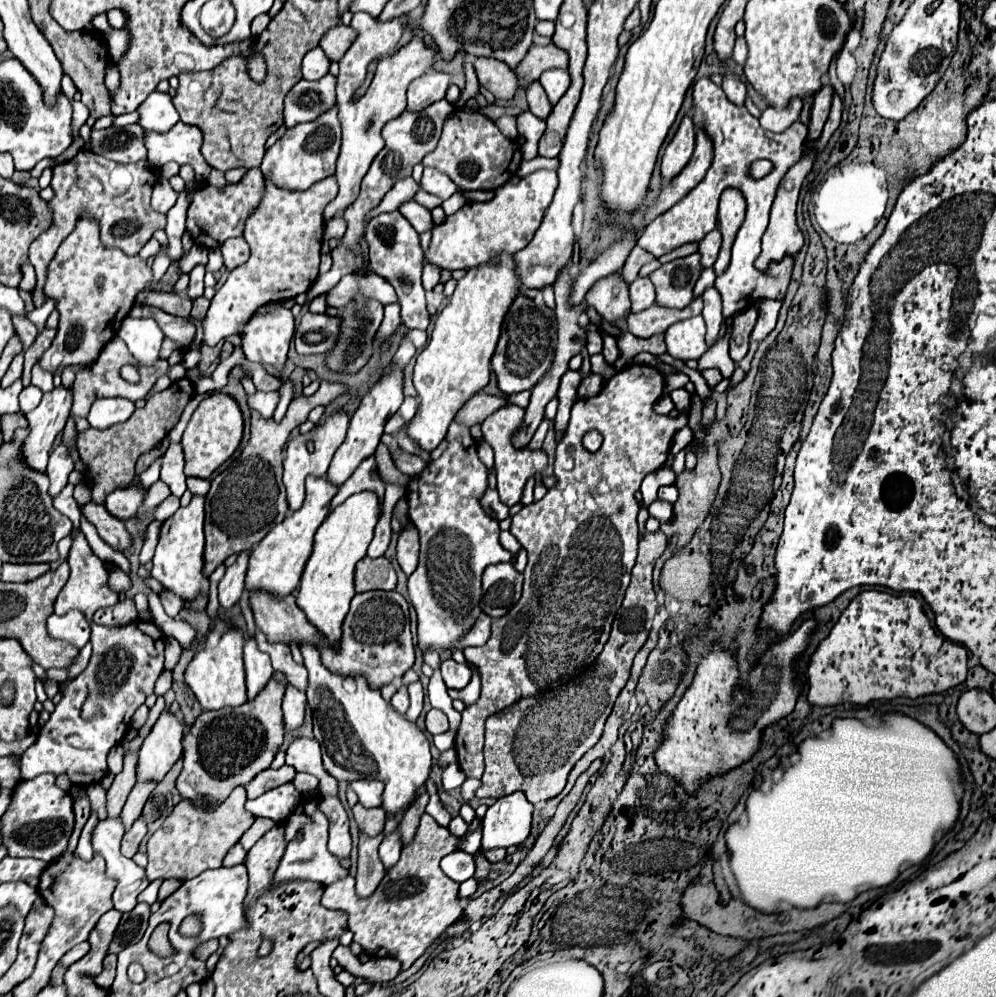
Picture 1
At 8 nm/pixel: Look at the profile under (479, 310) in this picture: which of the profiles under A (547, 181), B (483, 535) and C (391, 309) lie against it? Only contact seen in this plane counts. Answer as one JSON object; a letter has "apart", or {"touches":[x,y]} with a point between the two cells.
{"A":{"touches":[490,260]},"B":{"touches":[448,429]},"C":"apart"}

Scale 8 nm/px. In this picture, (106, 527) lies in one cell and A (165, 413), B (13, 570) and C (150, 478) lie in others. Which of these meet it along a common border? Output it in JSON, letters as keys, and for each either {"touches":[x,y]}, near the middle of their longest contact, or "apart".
{"A":{"touches":[96,502]},"B":"apart","C":"apart"}

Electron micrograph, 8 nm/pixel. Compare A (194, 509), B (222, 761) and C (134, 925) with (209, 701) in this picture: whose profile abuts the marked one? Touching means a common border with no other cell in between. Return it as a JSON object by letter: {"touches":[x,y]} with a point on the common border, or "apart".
{"A":{"touches":[209,585]},"B":{"touches":[226,707]},"C":"apart"}

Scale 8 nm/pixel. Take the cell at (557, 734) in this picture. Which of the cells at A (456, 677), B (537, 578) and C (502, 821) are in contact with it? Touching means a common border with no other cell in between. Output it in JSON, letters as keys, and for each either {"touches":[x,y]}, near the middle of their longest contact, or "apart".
{"A":"apart","B":{"touches":[571,679]},"C":{"touches":[515,791]}}

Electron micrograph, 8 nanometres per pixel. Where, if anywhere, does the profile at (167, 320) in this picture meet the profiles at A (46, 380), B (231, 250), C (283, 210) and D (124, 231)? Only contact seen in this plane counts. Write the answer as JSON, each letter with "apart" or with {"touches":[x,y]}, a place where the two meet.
{"A":"apart","B":"apart","C":{"touches":[203,330]},"D":"apart"}

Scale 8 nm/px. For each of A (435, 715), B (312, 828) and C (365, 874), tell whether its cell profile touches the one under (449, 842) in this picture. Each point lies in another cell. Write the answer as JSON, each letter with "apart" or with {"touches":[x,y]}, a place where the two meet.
{"A":"apart","B":{"touches":[337,881]},"C":{"touches":[372,892]}}

